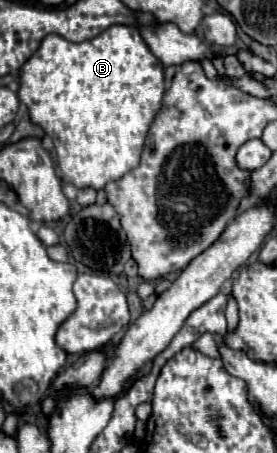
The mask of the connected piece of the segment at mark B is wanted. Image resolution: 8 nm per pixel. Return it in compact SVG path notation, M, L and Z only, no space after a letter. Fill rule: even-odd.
M112 25L98 37L82 43L70 43L60 35L46 35L38 51L22 65L18 97L28 107L32 123L42 127L54 141L62 181L98 191L140 163L148 127L164 97L164 67L132 25Z

